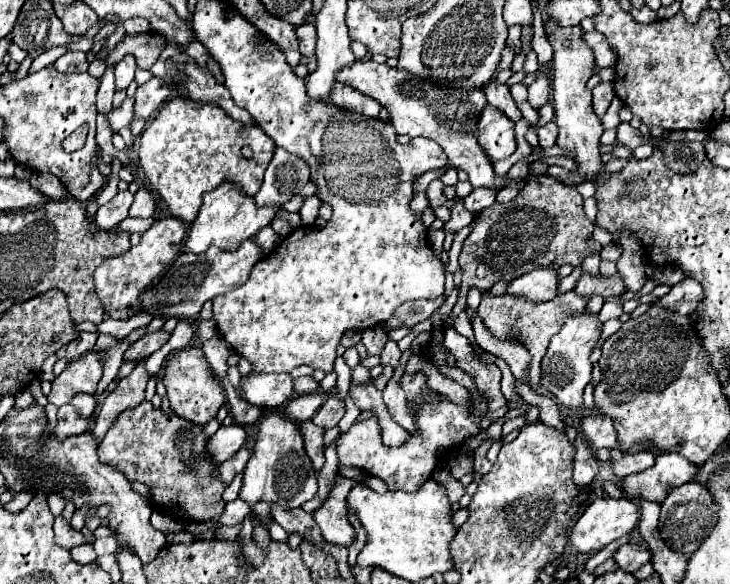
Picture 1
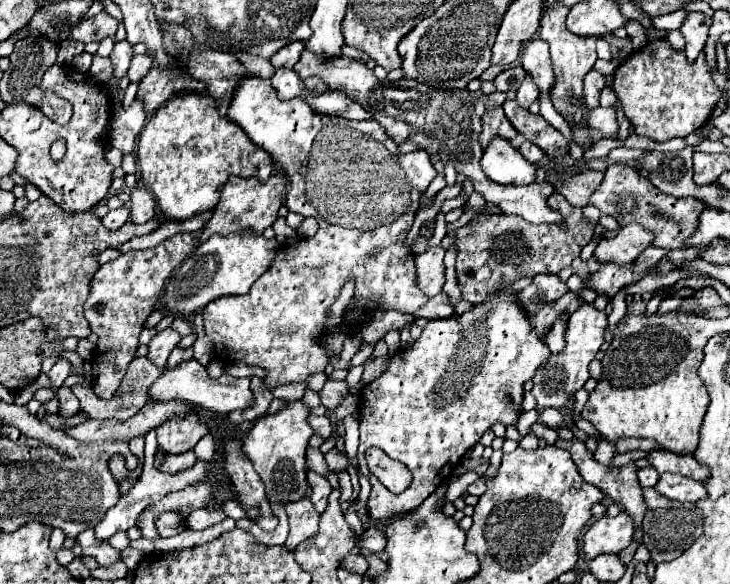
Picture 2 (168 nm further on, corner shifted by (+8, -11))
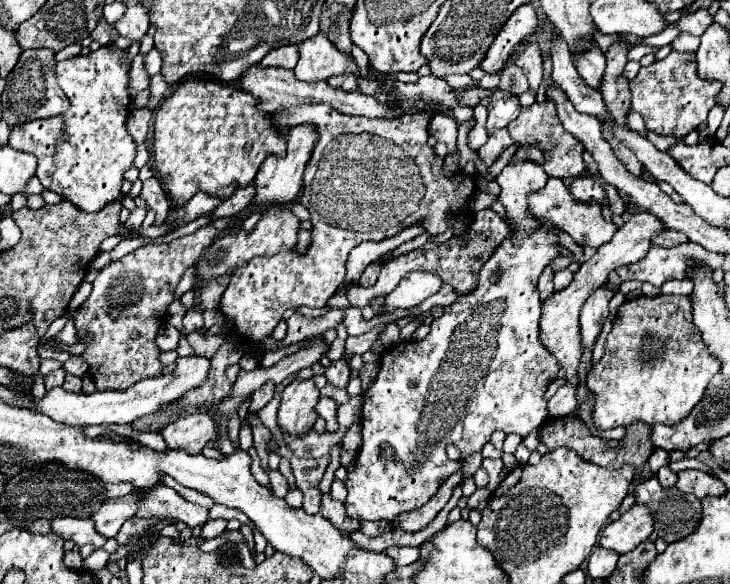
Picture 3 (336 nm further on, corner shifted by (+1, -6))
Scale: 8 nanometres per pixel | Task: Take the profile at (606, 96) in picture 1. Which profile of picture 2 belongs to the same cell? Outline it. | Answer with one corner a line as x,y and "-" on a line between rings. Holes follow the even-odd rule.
590,71
590,75
586,75
584,79
584,87
586,87
586,107
596,109
600,105
600,91
604,87
604,75
598,71

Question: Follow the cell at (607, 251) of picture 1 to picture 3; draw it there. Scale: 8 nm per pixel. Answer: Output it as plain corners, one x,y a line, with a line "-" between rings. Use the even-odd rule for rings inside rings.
665,230
659,236
655,236
655,240
653,240
653,244
661,246
661,248
673,248
673,246
685,244
685,242
689,242
689,238
685,238
685,234
681,234
681,232
673,232
673,230

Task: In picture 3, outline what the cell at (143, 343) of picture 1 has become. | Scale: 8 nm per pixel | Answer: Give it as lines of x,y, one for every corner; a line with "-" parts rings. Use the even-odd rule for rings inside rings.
191,308
185,318
183,318
183,326
185,326
185,332
193,332
193,330
201,330
203,328
203,314
199,308

